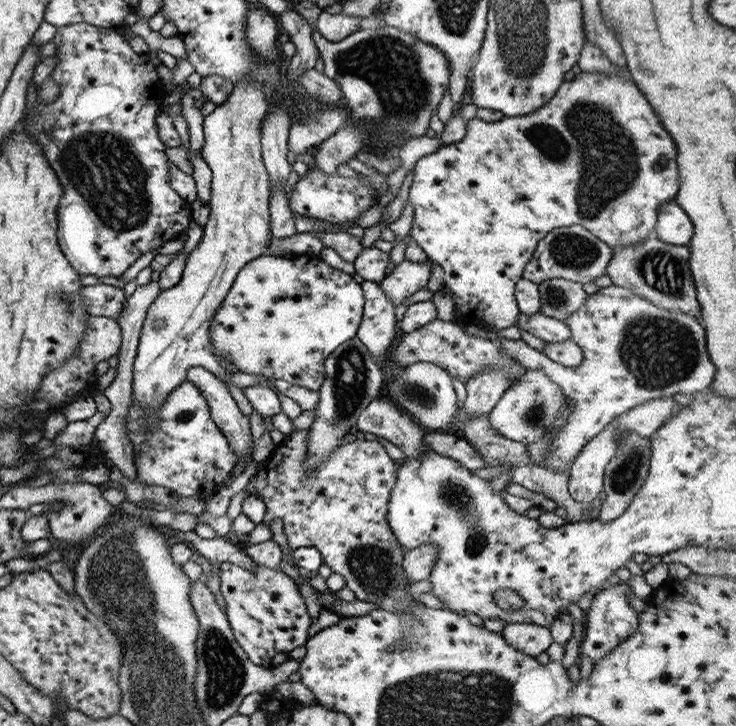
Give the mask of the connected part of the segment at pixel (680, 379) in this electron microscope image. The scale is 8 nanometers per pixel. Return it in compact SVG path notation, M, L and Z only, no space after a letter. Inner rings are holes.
M609 285L587 295L583 304L564 318L570 330L570 340L582 350L582 361L573 368L561 368L551 360L546 360L537 352L524 347L520 340L502 339L497 344L509 351L525 369L542 370L551 382L561 387L561 392L572 400L572 409L563 426L552 436L546 450L546 457L540 464L553 472L568 472L580 448L587 444L591 437L599 434L618 414L643 404L652 398L671 397L674 394L689 394L703 391L711 384L715 367L707 354L704 340L704 327L694 316L670 311L655 306L652 302L635 296L630 290Z

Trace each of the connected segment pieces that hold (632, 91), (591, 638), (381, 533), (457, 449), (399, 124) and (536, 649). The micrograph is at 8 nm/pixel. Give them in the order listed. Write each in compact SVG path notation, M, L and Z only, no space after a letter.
M580 73L569 82L563 81L553 98L540 109L524 116L505 117L491 123L473 118L466 122L465 134L460 142L442 146L435 152L419 158L405 183L405 203L414 209L411 230L408 234L425 252L427 259L441 266L444 274L443 286L449 288L449 292L453 294L454 313L460 317L461 323L474 326L482 323L499 329L509 328L516 324L516 318L520 313L514 297L514 286L522 277L524 266L535 250L537 241L554 228L579 225L611 248L641 242L649 234L649 230L654 228L660 206L672 202L677 193L679 177L675 157L674 142L659 123L659 119L655 117L647 99L632 81L627 82L616 74Z
M616 580L616 583L594 594L591 606L587 609L587 624L585 636L581 638L581 647L578 647L579 657L586 656L595 664L604 654L609 654L620 642L631 636L638 625L637 612L629 605L627 595L630 594L627 581Z
M296 430L296 432L291 432L281 444L276 445L272 450L272 453L258 466L257 470L250 477L252 480L251 483L246 485L246 488L249 491L249 495L260 498L266 506L266 513L263 518L263 522L268 523L273 518L281 518L281 524L283 528L283 533L287 538L287 545L290 549L299 549L302 547L312 547L315 548L319 555L322 558L322 564L325 564L332 573L337 573L344 580L344 587L347 587L353 592L355 600L373 603L379 606L379 610L385 610L385 612L391 612L391 614L403 614L407 612L409 608L418 608L424 606L419 603L419 599L415 599L413 595L407 595L405 589L409 585L412 585L411 581L405 579L405 575L401 570L401 562L403 560L403 550L399 547L395 535L391 533L390 526L386 521L386 512L387 512L387 503L390 490L395 484L395 473L396 466L399 464L397 460L389 458L383 449L381 441L375 441L372 438L362 437L362 439L355 440L351 443L342 442L339 446L336 446L336 449L327 457L325 462L320 462L316 468L304 468L302 465L307 457L310 457L309 454L306 454L306 446L308 441L308 430Z
M426 431L422 442L440 455L456 460L466 469L479 470L479 468L484 467L483 457L466 439L456 434L449 435Z
M387 25L374 29L357 29L339 42L325 40L315 27L311 32L312 41L323 60L323 75L339 86L342 98L340 105L348 110L348 122L366 130L365 150L376 149L379 152L393 153L407 139L425 134L430 117L436 114L437 105L449 88L449 63L440 50Z
M509 622L500 633L509 646L533 657L539 656L552 642L548 628L530 622Z

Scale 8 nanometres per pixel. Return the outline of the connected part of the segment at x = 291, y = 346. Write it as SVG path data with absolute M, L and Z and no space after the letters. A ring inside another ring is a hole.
M306 253L286 255L275 257L273 255L267 256L265 254L250 260L239 269L239 272L235 275L232 285L227 290L227 294L223 297L221 304L215 309L215 314L209 323L209 339L211 339L210 345L212 346L212 352L214 356L218 358L226 358L231 362L233 368L236 368L237 375L243 374L261 374L266 379L284 380L289 384L295 386L301 386L307 390L319 390L321 383L324 379L324 366L323 361L328 354L331 354L332 350L335 350L339 345L351 342L353 337L356 337L358 326L362 317L362 306L364 303L364 296L360 284L357 283L351 275L344 271L332 268L327 265L317 255L310 255Z

